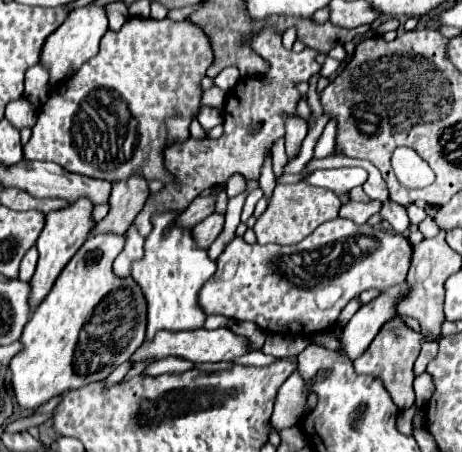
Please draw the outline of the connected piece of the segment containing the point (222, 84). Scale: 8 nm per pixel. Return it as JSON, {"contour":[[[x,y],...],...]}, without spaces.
{"contour":[[[234,66],[224,68],[214,79],[214,83],[221,90],[228,92],[240,80],[240,72]]]}

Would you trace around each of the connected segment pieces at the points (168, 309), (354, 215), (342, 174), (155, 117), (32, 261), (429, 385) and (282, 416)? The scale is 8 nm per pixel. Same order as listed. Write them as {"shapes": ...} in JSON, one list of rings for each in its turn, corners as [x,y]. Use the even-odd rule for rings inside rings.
{"shapes":[[[[164,211],[152,217],[152,233],[144,243],[144,257],[132,263],[132,277],[142,287],[148,301],[148,329],[146,339],[152,339],[156,331],[186,331],[202,327],[206,315],[198,307],[198,291],[216,273],[216,263],[208,257],[206,249],[200,249],[190,229],[174,225],[178,211]]],[[[368,201],[368,203],[346,203],[340,207],[340,213],[338,217],[344,217],[344,219],[352,219],[354,223],[366,223],[372,215],[380,213],[382,209],[382,201]]],[[[342,167],[342,169],[318,169],[314,171],[306,183],[316,187],[326,187],[334,191],[342,203],[348,201],[348,191],[352,187],[364,185],[368,179],[368,171],[362,167]]],[[[128,19],[126,25],[114,33],[108,31],[100,43],[100,57],[92,57],[84,63],[72,79],[54,87],[38,113],[38,121],[32,127],[32,137],[24,145],[24,159],[28,161],[52,161],[70,173],[86,177],[116,181],[136,171],[150,179],[168,181],[164,173],[164,149],[172,143],[186,141],[190,137],[188,127],[192,117],[200,111],[200,81],[212,63],[212,49],[204,31],[190,21],[174,23],[170,19]]],[[[32,247],[26,255],[24,255],[24,259],[22,259],[22,263],[20,263],[20,281],[30,281],[32,279],[32,275],[34,275],[34,269],[36,269],[36,261],[38,261],[38,251],[36,251],[36,247]]],[[[424,372],[414,379],[413,387],[415,392],[415,403],[421,405],[427,403],[434,392],[432,377],[427,372]]],[[[296,371],[294,377],[288,377],[288,381],[280,387],[272,413],[272,427],[276,431],[282,431],[286,427],[294,427],[296,423],[300,423],[304,415],[306,399],[308,399],[308,391],[304,389],[304,381]]]]}

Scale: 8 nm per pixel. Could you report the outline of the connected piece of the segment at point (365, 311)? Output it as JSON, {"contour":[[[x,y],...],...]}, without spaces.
{"contour":[[[392,285],[384,293],[376,297],[376,301],[370,301],[368,305],[362,305],[358,313],[348,321],[344,333],[342,333],[342,353],[348,355],[352,361],[364,353],[364,349],[372,343],[372,339],[378,335],[380,327],[386,321],[392,321],[396,311],[396,301],[400,301],[408,293],[408,285]]]}

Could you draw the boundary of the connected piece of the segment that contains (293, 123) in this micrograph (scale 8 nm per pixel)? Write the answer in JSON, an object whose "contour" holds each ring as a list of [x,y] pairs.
{"contour":[[[288,117],[286,119],[286,153],[290,159],[298,155],[298,149],[306,135],[306,121],[300,117]]]}

